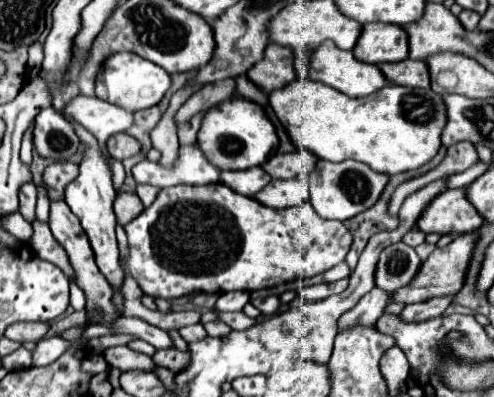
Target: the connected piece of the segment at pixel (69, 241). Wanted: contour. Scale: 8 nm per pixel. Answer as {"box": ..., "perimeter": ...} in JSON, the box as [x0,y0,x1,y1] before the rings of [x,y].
{"box":[49,201,119,325],"perimeter":[[[51,201],[49,227],[51,227],[53,237],[59,241],[59,245],[67,251],[69,261],[71,261],[71,267],[75,269],[75,275],[77,275],[77,283],[79,283],[79,287],[81,287],[81,289],[85,291],[85,295],[87,295],[87,313],[89,313],[91,309],[99,309],[99,311],[103,313],[103,321],[107,321],[107,323],[111,325],[111,323],[119,317],[117,309],[111,305],[113,289],[111,289],[109,281],[105,279],[105,275],[103,275],[103,273],[99,271],[99,267],[95,265],[95,257],[93,257],[89,239],[87,239],[87,235],[83,235],[83,229],[79,227],[79,219],[75,219],[75,215],[71,213],[71,209],[67,207],[65,201]]]}

